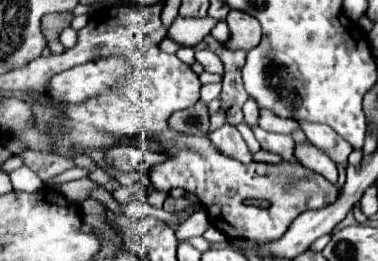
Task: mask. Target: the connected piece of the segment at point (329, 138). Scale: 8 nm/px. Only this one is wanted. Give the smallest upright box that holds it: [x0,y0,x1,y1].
[298,120,352,166]

